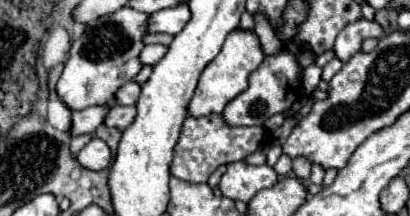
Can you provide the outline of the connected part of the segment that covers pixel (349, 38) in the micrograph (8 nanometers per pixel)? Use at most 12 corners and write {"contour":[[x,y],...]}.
{"contour":[[359,19],[345,27],[333,45],[347,63],[361,51],[363,39],[381,37],[377,21]]}

